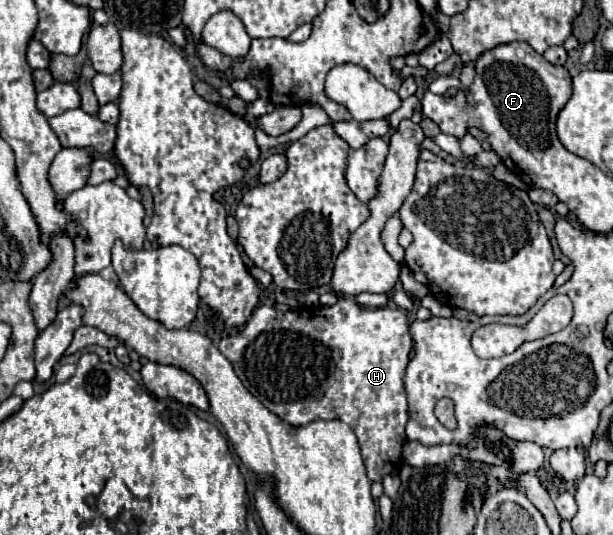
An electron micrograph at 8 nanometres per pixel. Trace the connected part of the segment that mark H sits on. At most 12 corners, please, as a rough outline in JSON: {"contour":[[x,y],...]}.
{"contour":[[399,308],[253,310],[219,350],[273,414],[405,442]]}

